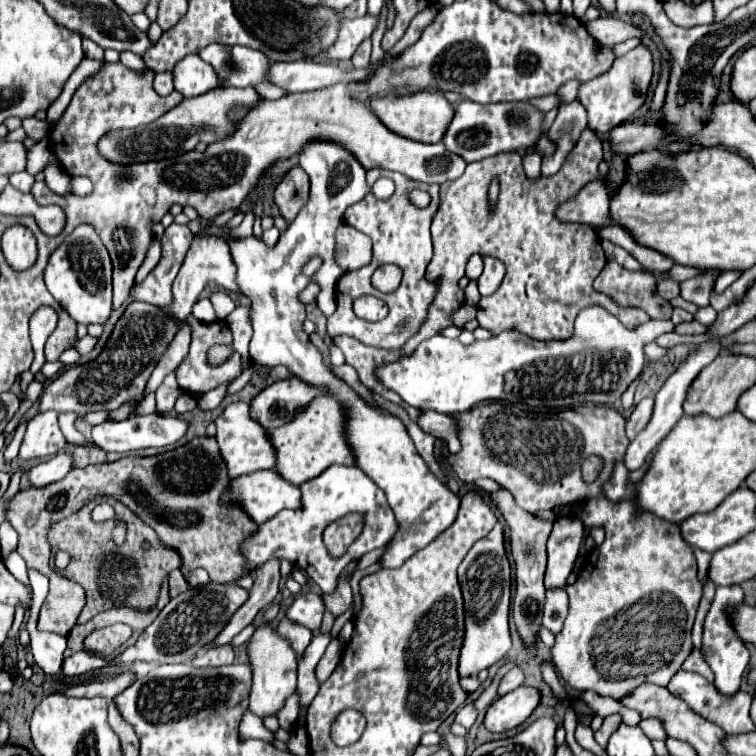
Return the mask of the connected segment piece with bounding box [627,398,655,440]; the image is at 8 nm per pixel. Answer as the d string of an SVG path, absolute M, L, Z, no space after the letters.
M643 398L639 404L635 404L629 420L627 420L627 438L633 440L635 434L639 434L651 420L653 416L653 404L655 398Z

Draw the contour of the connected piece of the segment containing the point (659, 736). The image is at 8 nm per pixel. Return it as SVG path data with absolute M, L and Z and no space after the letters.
M649 718L639 722L639 728L645 732L647 738L653 740L666 740L667 735L662 727L662 722L657 718Z

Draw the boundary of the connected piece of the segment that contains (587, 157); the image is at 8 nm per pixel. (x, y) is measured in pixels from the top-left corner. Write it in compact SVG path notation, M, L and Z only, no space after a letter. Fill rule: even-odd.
M585 130L575 144L575 150L567 156L563 168L549 178L527 180L519 154L497 154L497 158L485 158L473 164L467 164L467 170L461 178L441 184L441 202L439 210L433 216L431 234L435 244L435 258L426 269L425 278L429 282L439 280L439 294L429 308L429 318L425 330L413 336L405 346L397 350L369 348L359 344L351 336L335 336L333 344L339 346L345 354L345 362L351 364L361 382L383 396L385 400L401 406L413 422L421 416L421 410L405 404L395 392L389 392L383 382L377 378L375 368L397 360L400 355L408 355L417 348L417 342L429 340L441 334L443 328L453 326L453 314L465 302L464 291L459 288L459 280L465 276L465 262L471 254L495 256L507 268L507 274L501 286L493 294L481 297L477 305L477 320L481 328L499 334L501 330L515 328L531 338L555 338L565 340L573 334L575 316L589 304L605 306L615 314L621 324L627 328L637 328L647 322L649 316L640 308L621 308L609 296L593 290L593 280L605 266L605 252L597 234L587 224L561 222L555 212L557 208L575 198L581 188L593 180L601 180L597 164L603 158L601 140L593 130ZM493 178L499 178L499 196L497 204L491 208L489 202L489 184Z

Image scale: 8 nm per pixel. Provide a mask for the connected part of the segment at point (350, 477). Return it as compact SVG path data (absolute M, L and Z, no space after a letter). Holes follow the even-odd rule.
M329 466L323 474L305 482L301 492L303 506L299 510L281 510L277 516L269 518L255 534L247 538L247 542L241 546L241 552L249 570L255 570L259 564L271 558L287 558L297 568L305 570L323 592L333 592L343 568L351 560L361 558L375 548L383 548L389 542L389 536L393 536L393 530L397 530L397 522L387 504L385 492L357 466ZM353 512L363 516L363 530L341 558L333 558L323 542L323 530L331 522L337 522Z

